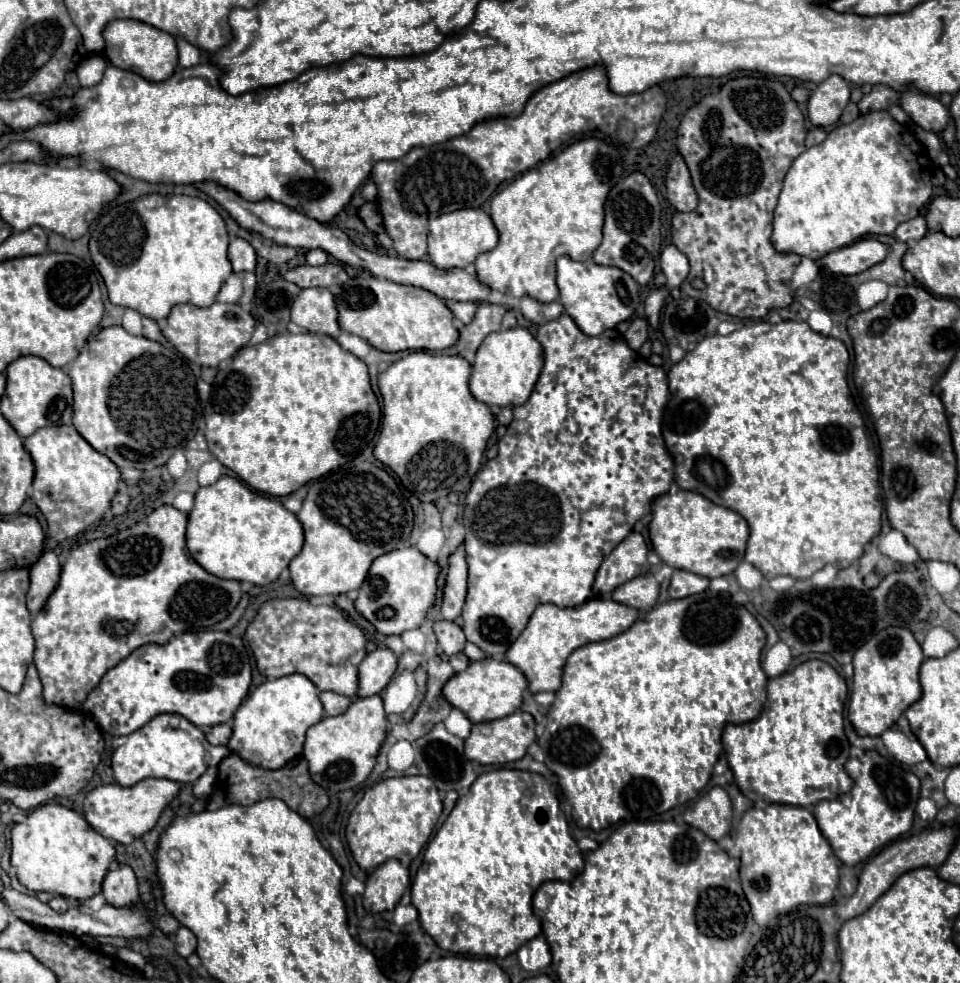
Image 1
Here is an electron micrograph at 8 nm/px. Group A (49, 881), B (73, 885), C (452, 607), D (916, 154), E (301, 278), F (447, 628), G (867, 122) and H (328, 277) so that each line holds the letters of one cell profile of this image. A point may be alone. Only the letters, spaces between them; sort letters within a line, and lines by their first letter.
A B
C
D G
E H
F

